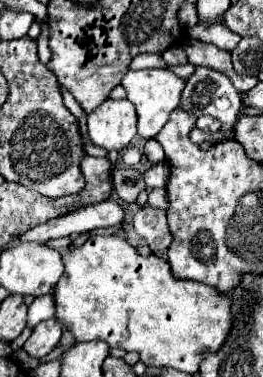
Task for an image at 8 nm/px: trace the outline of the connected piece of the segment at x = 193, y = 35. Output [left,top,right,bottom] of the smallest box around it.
[189,22,241,52]

